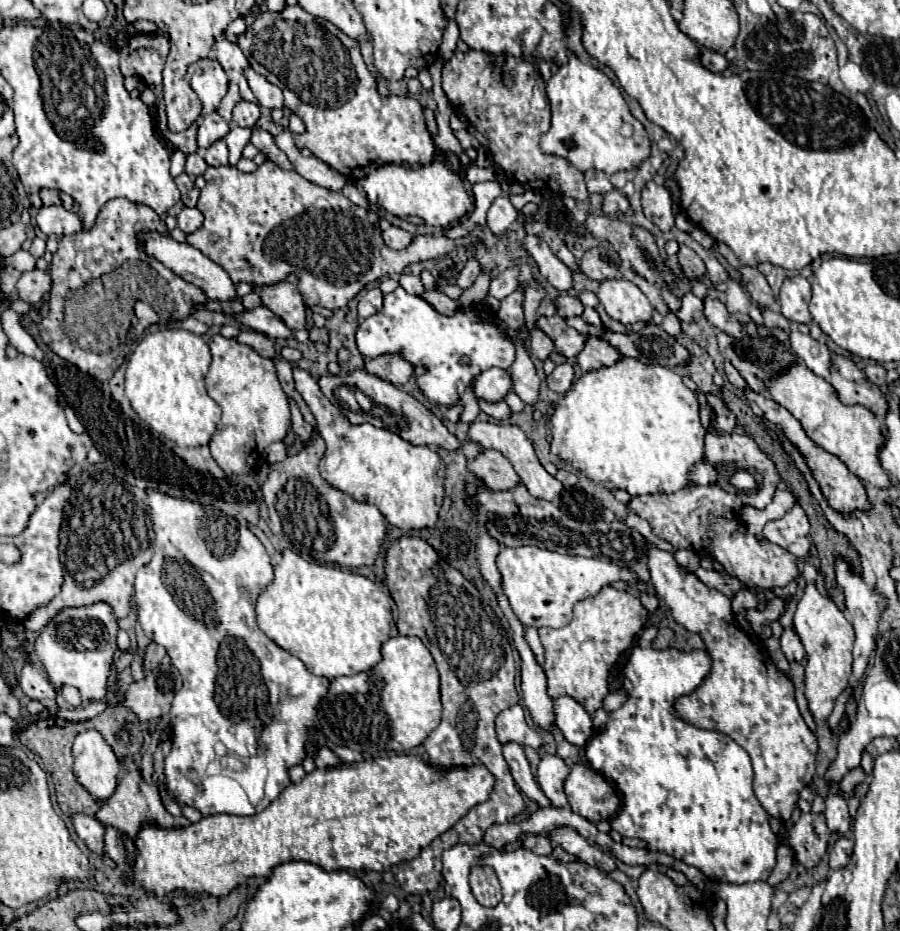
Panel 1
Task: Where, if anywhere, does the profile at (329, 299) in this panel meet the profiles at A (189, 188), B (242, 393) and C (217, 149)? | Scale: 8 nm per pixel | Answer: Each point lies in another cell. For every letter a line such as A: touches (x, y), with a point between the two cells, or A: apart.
A: touches (198, 198)
B: apart
C: touches (218, 166)

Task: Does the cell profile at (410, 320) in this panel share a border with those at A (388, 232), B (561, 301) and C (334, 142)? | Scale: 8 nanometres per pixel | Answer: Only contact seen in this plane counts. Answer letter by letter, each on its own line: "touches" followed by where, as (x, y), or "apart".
A: apart
B: apart
C: apart

